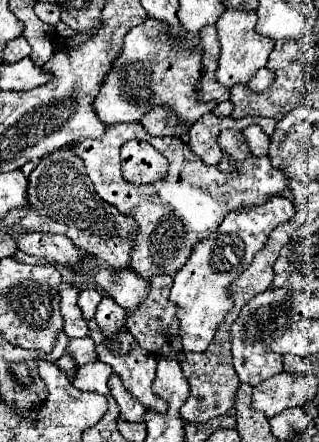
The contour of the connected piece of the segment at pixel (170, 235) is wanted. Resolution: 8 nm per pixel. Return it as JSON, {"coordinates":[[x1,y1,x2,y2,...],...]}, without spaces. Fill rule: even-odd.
{"coordinates":[[140,122,112,124,106,128,102,138,86,138,74,144,74,152,78,158,82,158,96,194,104,202,116,206,122,214,136,220,138,236,134,238,134,250,130,252,130,270,140,274,144,280,152,278,154,274,174,276,176,270,180,270,190,258,194,244,216,232,228,212,238,210,240,206,258,206,266,202,266,198,284,194,288,190,284,174,270,164,268,156,254,158,254,154,246,150,240,130,222,130,218,134,218,144,228,154,230,162,238,166,238,170,226,174,218,170,218,166,206,166,190,152,186,142,174,136,154,138,142,128],[132,138,148,140,170,162,166,180,148,186,134,186,122,178,120,148]]}

